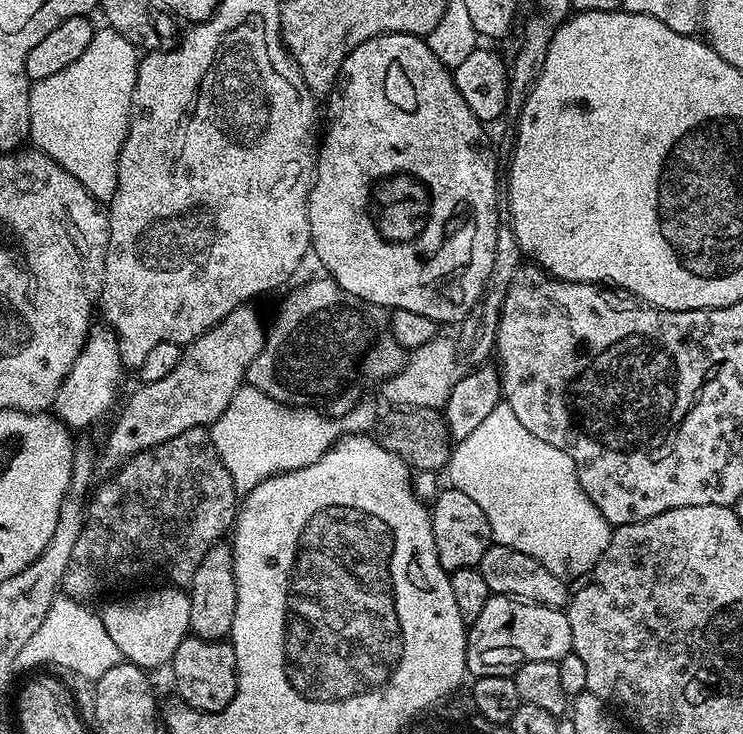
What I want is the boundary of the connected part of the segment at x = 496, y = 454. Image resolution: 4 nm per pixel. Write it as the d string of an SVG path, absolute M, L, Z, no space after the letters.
M501 402L494 406L493 412L467 438L455 441L446 465L447 472L452 479L449 480L451 487L462 490L462 494L478 502L482 514L486 514L490 522L495 543L530 554L530 558L546 566L546 570L559 580L573 582L587 577L602 558L606 546L610 546L613 525L608 523L598 506L590 502L586 490L582 490L574 458L570 458L566 450L558 450L558 446L542 442L538 434L530 434L530 430L518 422L508 404Z

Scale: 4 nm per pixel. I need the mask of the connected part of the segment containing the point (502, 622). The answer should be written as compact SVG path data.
M489 595L482 614L467 629L467 671L473 677L506 676L526 662L561 660L572 651L572 635L567 611L513 600L510 596Z

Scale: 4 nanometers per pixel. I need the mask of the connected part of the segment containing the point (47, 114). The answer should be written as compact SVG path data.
M97 27L90 38L90 46L66 70L50 78L35 81L28 90L28 136L31 147L46 153L58 166L62 166L95 200L111 200L118 186L118 162L124 140L128 137L128 122L132 114L132 95L141 57L138 48L115 29Z

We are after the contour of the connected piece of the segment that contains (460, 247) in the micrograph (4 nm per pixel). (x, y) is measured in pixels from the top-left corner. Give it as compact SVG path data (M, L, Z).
M389 32L386 36L372 36L358 46L342 62L336 86L332 89L328 104L328 129L323 129L322 139L316 153L316 174L308 195L308 221L312 242L311 251L316 252L327 275L335 280L342 290L362 298L367 304L380 310L414 310L435 320L437 325L455 325L479 302L490 270L494 266L496 249L496 167L498 161L492 152L485 125L466 106L466 98L458 94L455 75L428 48L421 37L405 32Z

